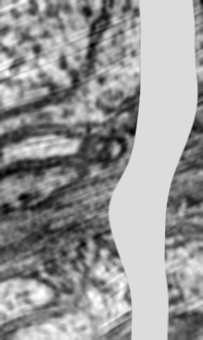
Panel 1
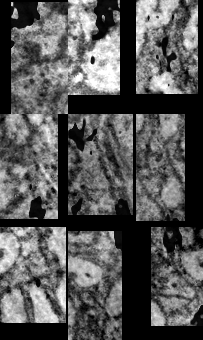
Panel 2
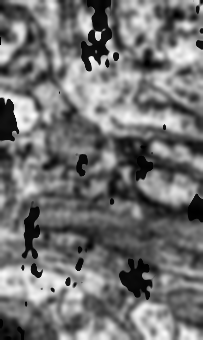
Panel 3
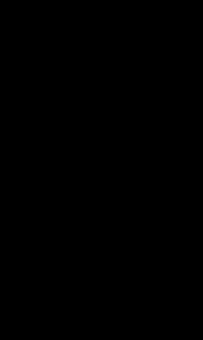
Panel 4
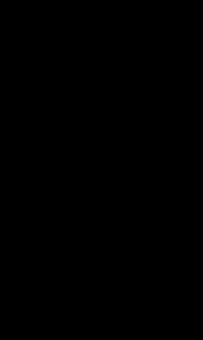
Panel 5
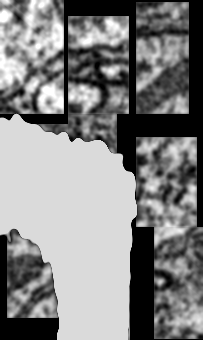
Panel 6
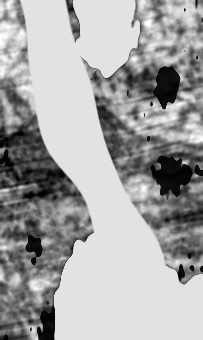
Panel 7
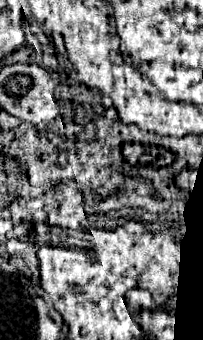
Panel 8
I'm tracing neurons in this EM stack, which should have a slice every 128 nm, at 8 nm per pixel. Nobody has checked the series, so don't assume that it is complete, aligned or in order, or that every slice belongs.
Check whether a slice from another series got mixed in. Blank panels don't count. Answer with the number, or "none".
2

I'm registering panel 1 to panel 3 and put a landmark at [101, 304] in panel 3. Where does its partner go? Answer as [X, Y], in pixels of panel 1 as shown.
[90, 282]

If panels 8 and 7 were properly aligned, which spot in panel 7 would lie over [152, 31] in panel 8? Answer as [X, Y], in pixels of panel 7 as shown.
[171, 48]

